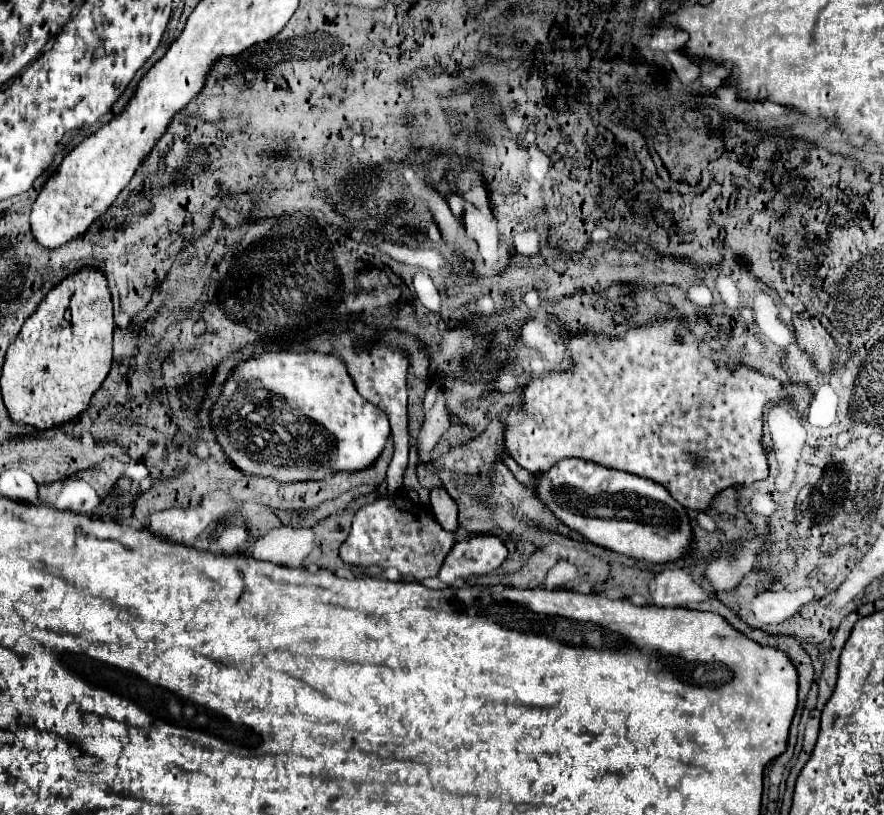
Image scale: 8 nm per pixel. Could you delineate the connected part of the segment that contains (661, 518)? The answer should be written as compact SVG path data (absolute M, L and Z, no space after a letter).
M563 459L549 473L535 475L535 487L535 495L561 523L587 541L627 557L665 563L685 557L691 547L691 525L685 507L655 481L581 459Z

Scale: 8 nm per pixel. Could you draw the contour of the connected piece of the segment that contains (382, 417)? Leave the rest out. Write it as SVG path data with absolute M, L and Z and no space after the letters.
M317 351L255 355L233 369L219 397L225 413L213 413L217 439L227 457L247 475L263 475L289 483L321 481L335 471L361 471L373 465L389 437L387 415L357 393L351 375L335 355Z

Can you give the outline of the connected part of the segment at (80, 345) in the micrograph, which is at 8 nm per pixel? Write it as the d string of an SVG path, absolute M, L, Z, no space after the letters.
M81 269L51 289L5 357L1 391L9 417L37 431L77 419L111 371L113 329L111 293L99 269Z

